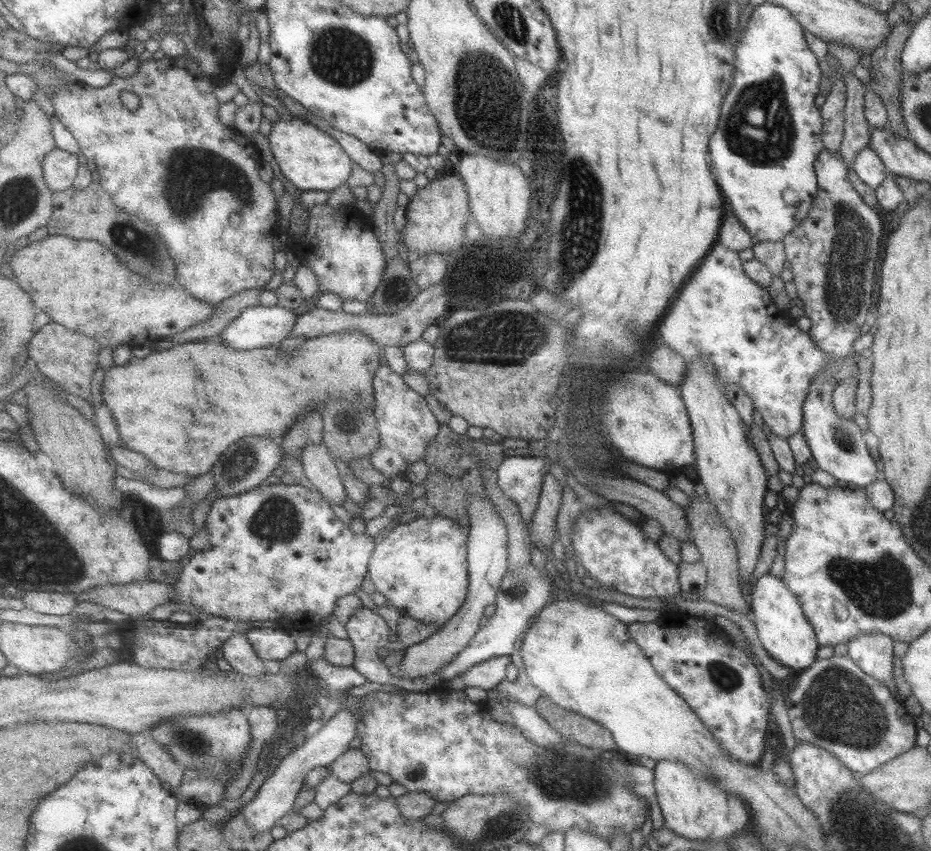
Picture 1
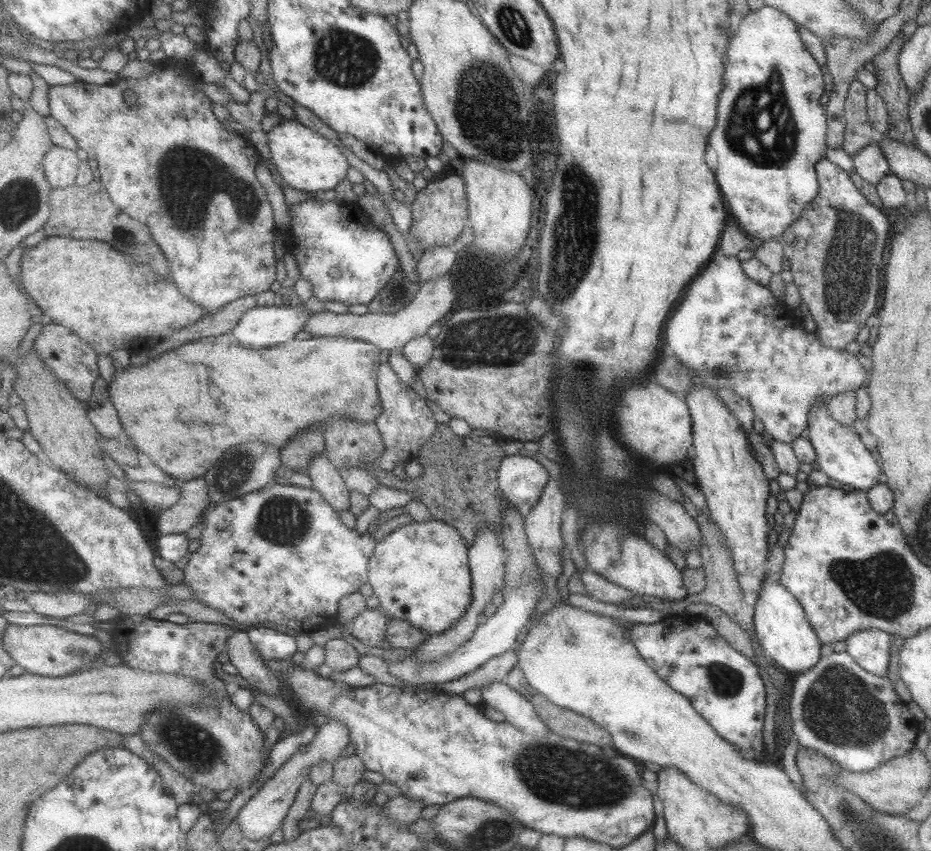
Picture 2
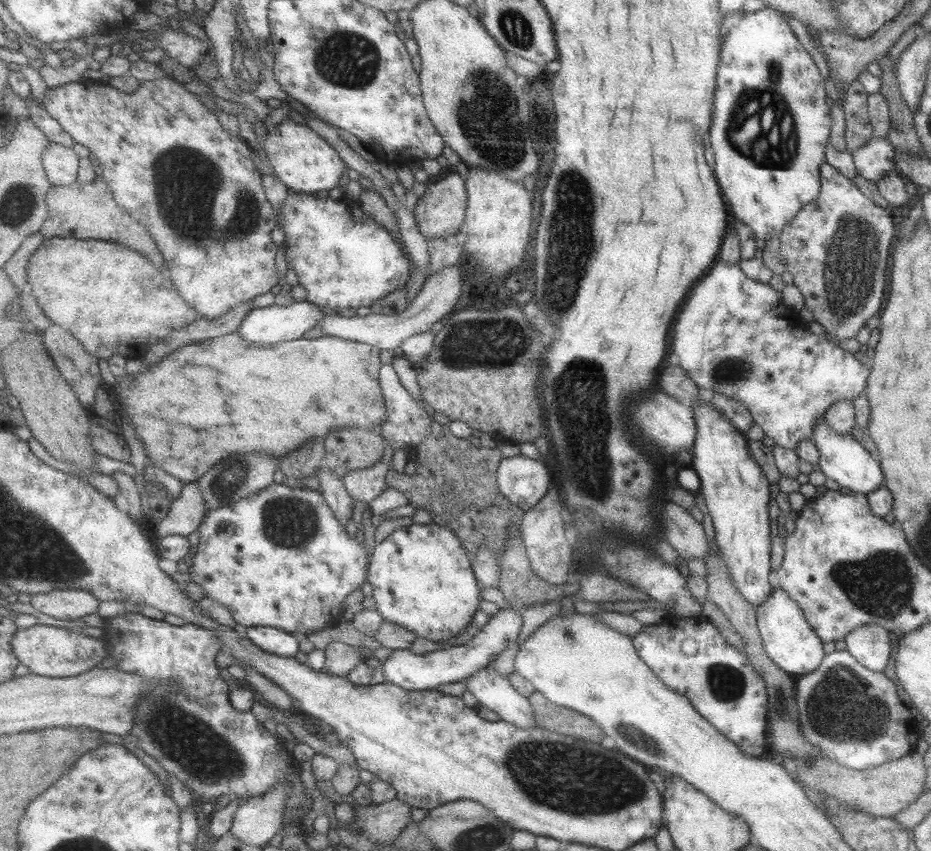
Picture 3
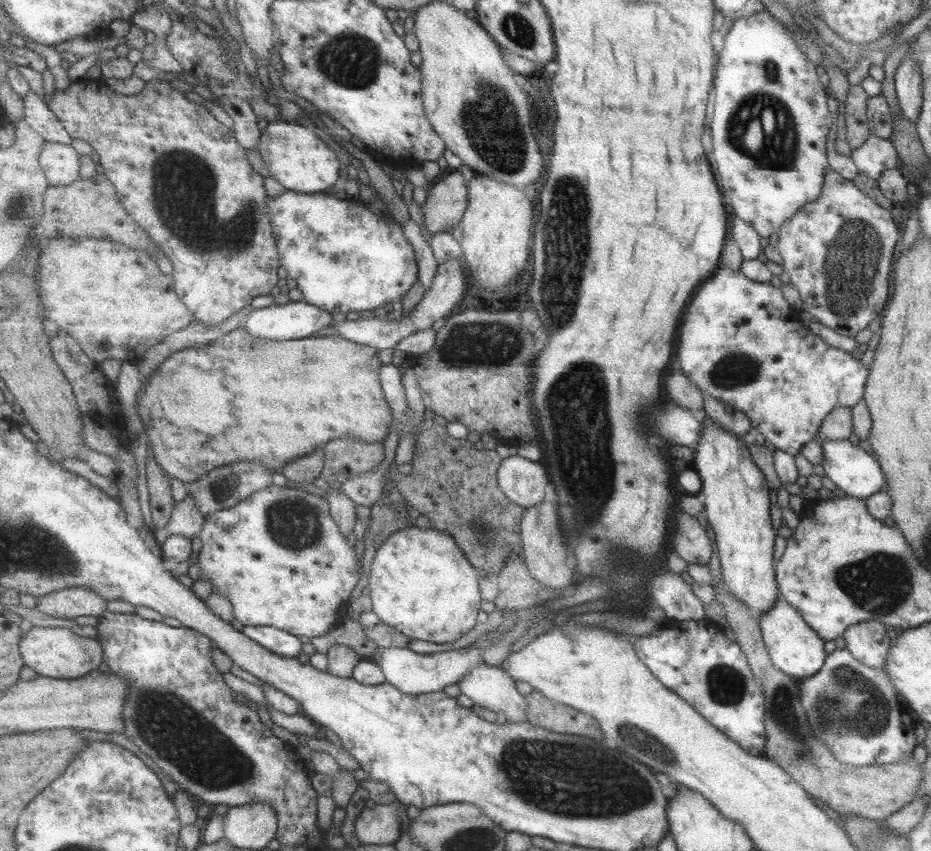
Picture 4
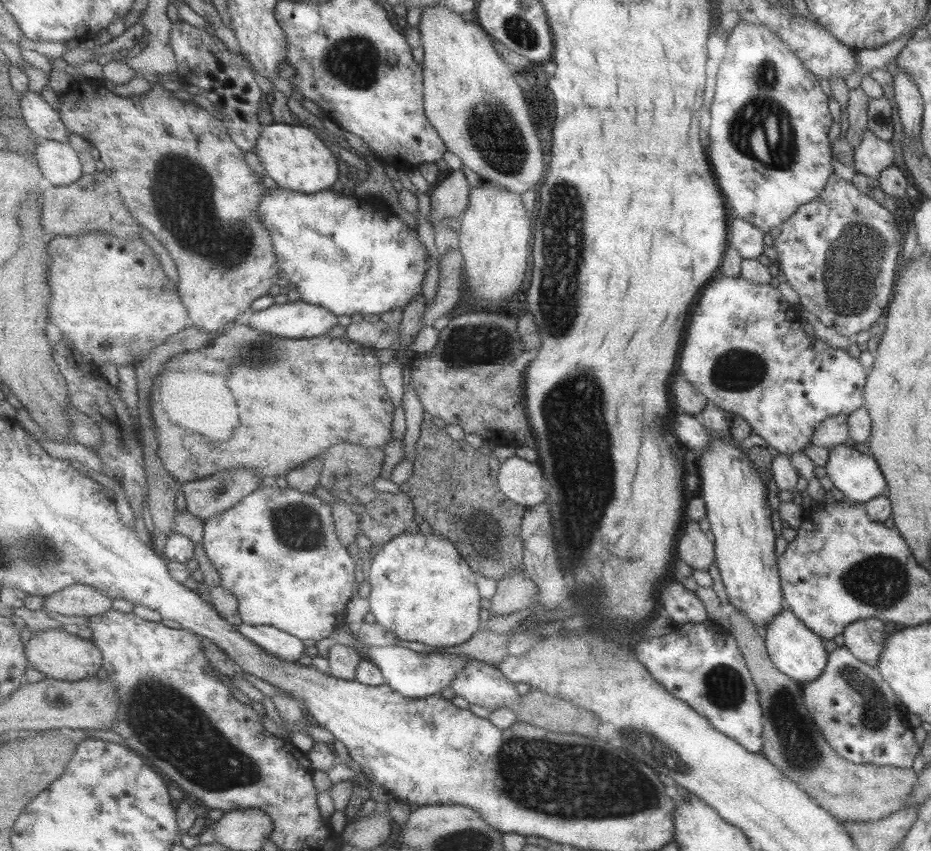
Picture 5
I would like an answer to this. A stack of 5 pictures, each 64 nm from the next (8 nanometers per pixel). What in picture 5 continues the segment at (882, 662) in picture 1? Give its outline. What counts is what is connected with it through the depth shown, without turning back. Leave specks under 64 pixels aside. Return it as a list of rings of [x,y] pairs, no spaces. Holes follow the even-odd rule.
[[[878,618],[859,619],[848,624],[842,632],[843,646],[861,662],[875,667],[887,637],[883,625]]]

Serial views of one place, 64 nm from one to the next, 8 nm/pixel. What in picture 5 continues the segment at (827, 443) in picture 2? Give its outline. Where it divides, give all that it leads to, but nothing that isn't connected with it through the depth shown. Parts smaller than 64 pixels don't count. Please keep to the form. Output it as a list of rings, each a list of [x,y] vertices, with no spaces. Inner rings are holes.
[[[843,444],[827,447],[827,478],[843,493],[844,499],[863,503],[875,496],[888,496],[886,480],[874,457]]]

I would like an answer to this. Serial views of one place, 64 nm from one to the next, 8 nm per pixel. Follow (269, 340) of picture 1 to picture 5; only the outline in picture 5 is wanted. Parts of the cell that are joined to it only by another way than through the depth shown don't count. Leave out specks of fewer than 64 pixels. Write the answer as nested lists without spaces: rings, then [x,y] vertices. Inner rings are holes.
[[[275,302],[265,310],[254,312],[249,322],[259,333],[291,339],[309,339],[327,335],[339,324],[336,314],[309,302]]]

